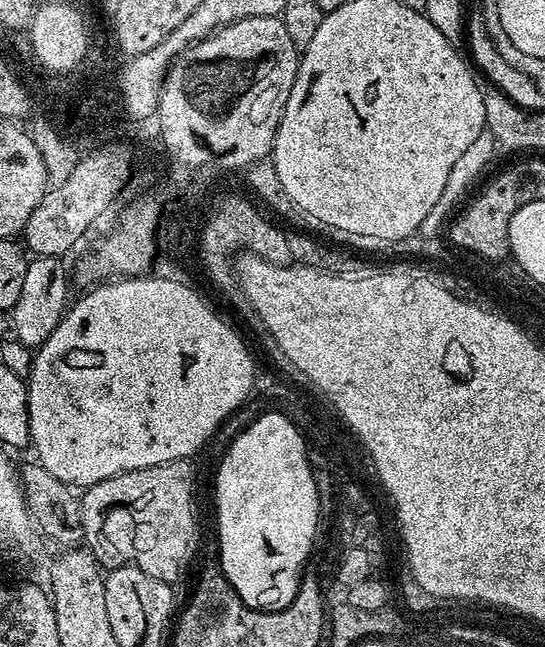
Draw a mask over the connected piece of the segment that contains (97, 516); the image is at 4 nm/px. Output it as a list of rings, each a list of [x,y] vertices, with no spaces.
[[[191,459],[175,460],[142,470],[119,472],[114,478],[92,484],[79,497],[83,543],[104,566],[131,566],[170,585],[187,570],[196,556],[200,528],[196,525],[196,500],[192,497]]]

